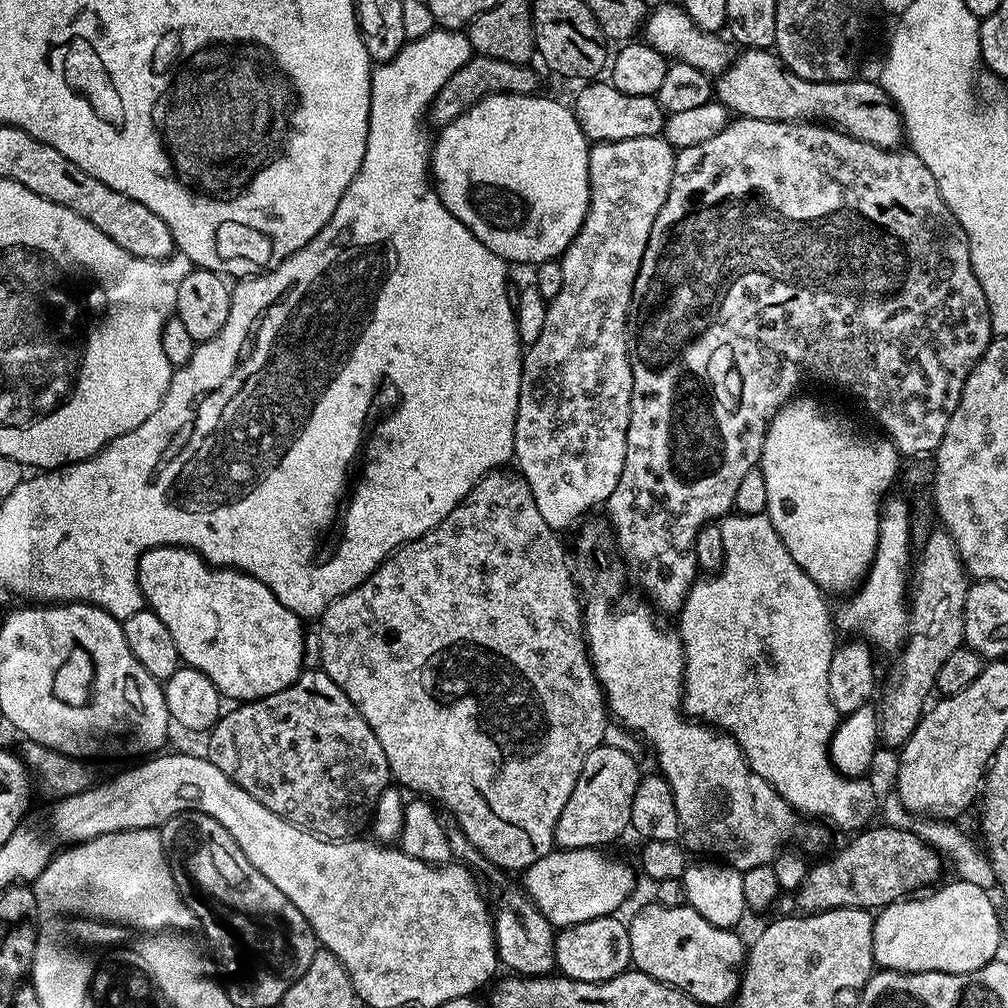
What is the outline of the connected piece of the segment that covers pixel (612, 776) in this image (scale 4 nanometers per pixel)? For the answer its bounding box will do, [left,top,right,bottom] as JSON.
[555,742,642,849]

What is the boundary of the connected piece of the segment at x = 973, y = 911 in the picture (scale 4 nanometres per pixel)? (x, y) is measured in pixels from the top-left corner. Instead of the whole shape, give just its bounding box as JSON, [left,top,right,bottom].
[872,878,1000,974]

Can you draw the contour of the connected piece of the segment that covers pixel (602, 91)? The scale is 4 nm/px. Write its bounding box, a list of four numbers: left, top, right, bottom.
[574,82,666,142]

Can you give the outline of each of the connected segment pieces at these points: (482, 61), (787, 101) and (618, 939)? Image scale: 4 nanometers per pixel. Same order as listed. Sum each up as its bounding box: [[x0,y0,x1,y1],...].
[[426,55,536,130],[714,48,902,149],[555,915,632,981]]

